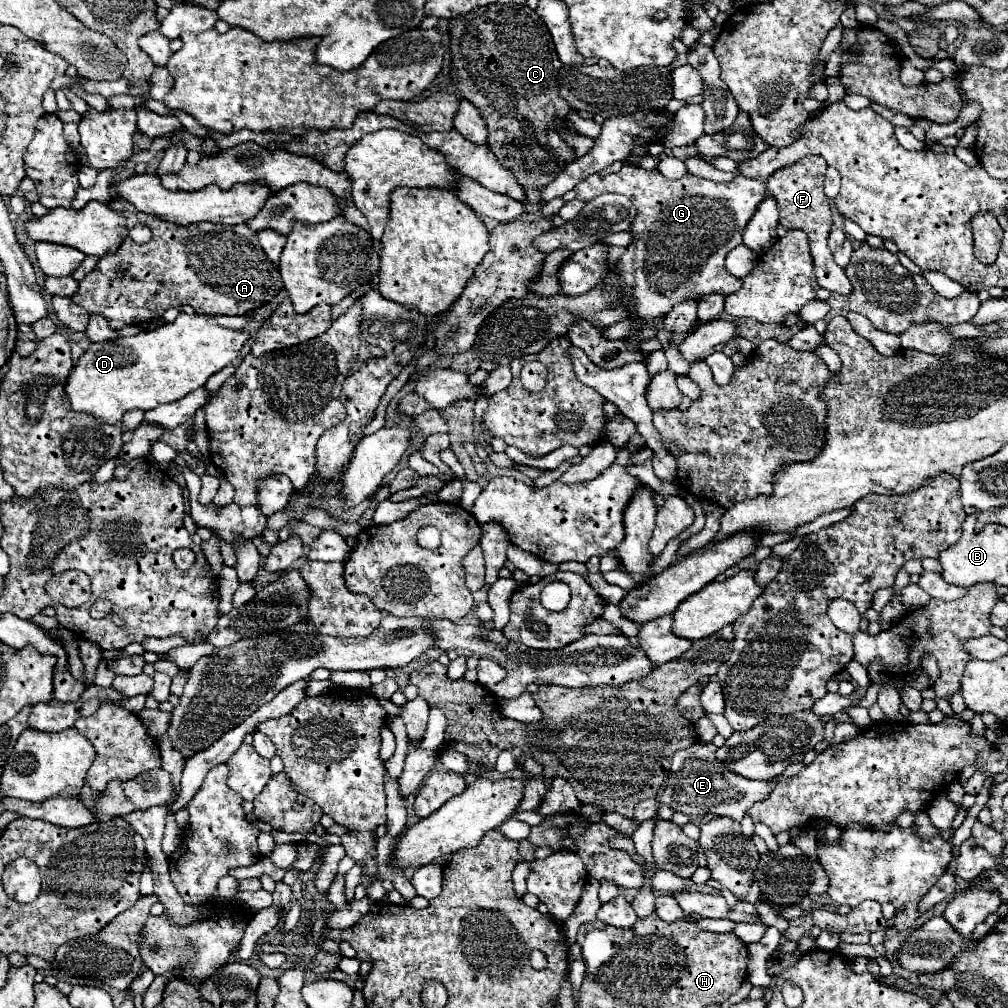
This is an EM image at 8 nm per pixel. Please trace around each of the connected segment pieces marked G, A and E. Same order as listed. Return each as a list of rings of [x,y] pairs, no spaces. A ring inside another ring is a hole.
[[[622,165],[618,173],[586,177],[576,185],[576,197],[588,201],[602,193],[622,193],[636,207],[636,219],[630,225],[634,235],[616,267],[604,277],[604,285],[620,281],[620,301],[628,305],[628,319],[642,321],[636,333],[626,337],[632,351],[640,351],[640,343],[656,337],[658,321],[682,301],[700,299],[712,293],[732,295],[740,289],[740,279],[724,269],[724,257],[742,243],[742,231],[754,215],[756,205],[768,195],[762,181],[738,175],[730,183],[700,179],[686,173],[682,179],[666,179],[658,169],[642,169]]]
[[[112,199],[108,205],[126,217],[128,230],[138,223],[152,229],[150,243],[136,245],[126,237],[116,253],[106,253],[70,297],[90,315],[102,313],[114,331],[120,331],[124,325],[160,319],[166,309],[186,303],[200,315],[244,315],[270,301],[282,289],[278,269],[268,261],[256,233],[246,225],[196,223],[182,227],[138,213],[125,199]],[[118,265],[126,269],[124,279],[116,277]]]
[[[696,741],[688,749],[680,749],[674,753],[670,777],[668,777],[664,791],[656,799],[640,801],[634,811],[634,819],[642,823],[642,821],[654,817],[658,813],[660,805],[668,805],[674,811],[680,811],[680,813],[686,813],[692,817],[712,813],[712,815],[720,815],[720,817],[732,817],[734,821],[742,821],[746,809],[752,807],[756,801],[766,799],[770,793],[772,793],[772,789],[766,785],[766,781],[750,781],[746,777],[740,777],[740,775],[734,775],[732,771],[728,771],[716,759],[714,743]]]

